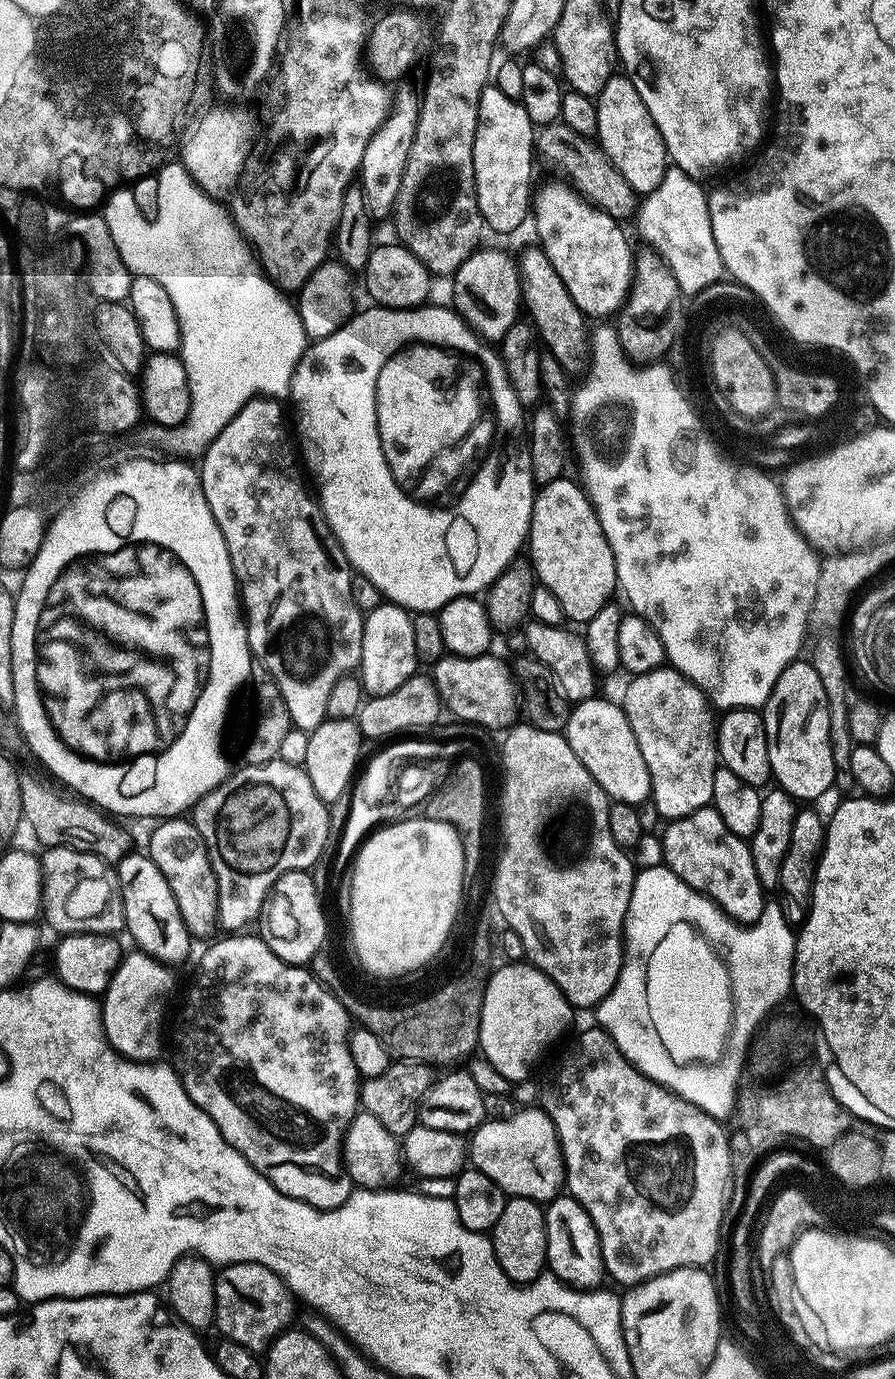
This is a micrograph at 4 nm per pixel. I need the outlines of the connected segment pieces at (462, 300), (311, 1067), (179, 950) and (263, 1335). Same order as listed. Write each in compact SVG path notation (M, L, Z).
M481 246L470 254L470 258L466 258L466 262L462 262L460 269L454 273L452 282L452 292L456 295L455 311L459 312L485 341L503 341L504 332L510 330L510 326L516 323L522 312L520 269L514 256L500 248Z
M230 934L212 944L204 952L200 965L196 968L196 977L188 988L188 997L184 1000L184 1013L180 1016L180 1033L176 1036L176 1052L180 1055L178 1073L184 1083L184 1089L195 1104L218 1126L222 1138L234 1146L276 1187L284 1196L309 1204L311 1208L337 1208L350 1198L354 1185L347 1172L344 1171L342 1158L342 1139L348 1123L356 1117L358 1111L358 1073L354 1066L354 1058L350 1058L348 1049L349 1029L344 1029L346 1013L343 1004L331 991L312 975L307 967L288 964L259 935Z
M129 851L127 856L115 865L116 876L120 879L122 902L124 903L124 927L127 935L136 939L135 947L163 962L180 960L188 952L190 933L182 922L178 902L170 894L170 882L162 878L162 870L154 866L152 859L143 851Z
M225 1264L215 1273L213 1286L214 1328L220 1331L221 1337L234 1340L254 1353L263 1353L272 1340L293 1323L292 1300L288 1295L290 1292L284 1281L266 1266L261 1264Z

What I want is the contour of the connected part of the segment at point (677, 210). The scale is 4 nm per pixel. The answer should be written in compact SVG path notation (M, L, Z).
M669 167L666 173L668 208L637 207L634 213L636 228L647 247L663 261L672 272L681 293L695 297L712 284L721 283L725 275L724 263L714 242L711 212L708 209L709 193L705 185L683 172L681 168Z

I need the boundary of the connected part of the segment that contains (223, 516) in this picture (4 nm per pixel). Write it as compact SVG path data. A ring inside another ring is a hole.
M257 394L250 402L246 402L246 406L242 406L242 410L238 410L238 414L234 414L234 418L226 422L226 426L212 439L212 445L202 453L198 471L202 490L206 494L206 502L210 506L210 514L214 514L214 522L218 522L218 530L222 530L222 538L226 538L226 550L230 554L230 562L238 585L238 595L242 601L243 611L246 613L248 645L255 663L262 665L272 676L272 680L286 702L286 710L290 710L293 725L310 733L326 719L326 702L330 690L334 690L334 684L344 676L355 673L360 667L365 613L361 612L354 602L352 593L354 569L348 563L342 546L336 540L336 535L332 533L332 527L328 525L328 520L324 517L324 509L321 508L319 499L313 493L312 496L308 493L308 484L304 481L306 472L302 467L297 445L296 448L292 445L292 436L288 433L288 420L284 417L284 408L279 403L283 404L279 399L261 394Z

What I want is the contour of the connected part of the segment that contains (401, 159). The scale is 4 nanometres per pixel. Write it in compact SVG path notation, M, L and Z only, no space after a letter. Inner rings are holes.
M398 108L384 120L383 127L379 128L366 146L366 154L362 156L358 173L358 191L364 195L364 205L373 221L387 221L392 215L415 133L416 116L404 108Z

